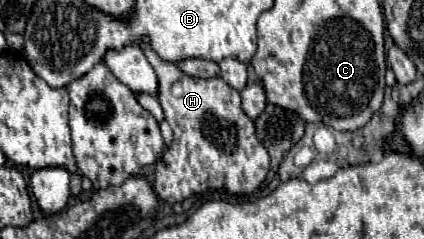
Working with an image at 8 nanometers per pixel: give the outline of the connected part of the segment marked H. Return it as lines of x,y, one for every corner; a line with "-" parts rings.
140,37
136,43
156,71
156,99
162,105
164,119
174,131
172,145
166,149
164,159
156,165
156,193
164,201
180,203
206,189
226,189
234,195
256,191
266,179
270,155
256,137
254,121
242,111
240,91
228,87
220,77
196,79
182,75
174,63
156,55
148,37

